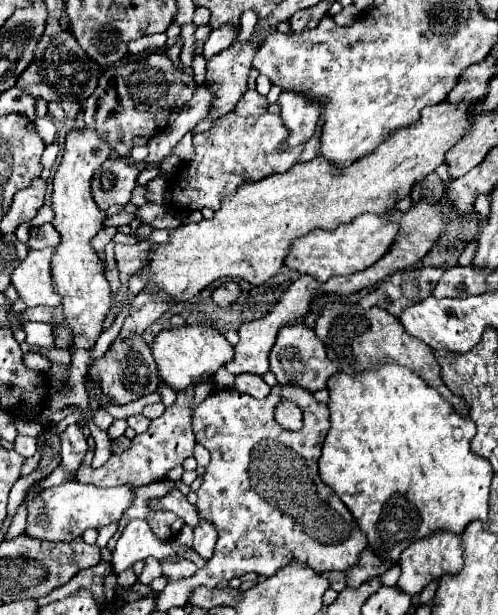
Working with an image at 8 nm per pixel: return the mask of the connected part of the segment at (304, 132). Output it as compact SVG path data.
M282 93L278 103L282 109L280 117L290 131L290 137L282 143L282 149L290 149L306 143L316 131L320 119L320 107L308 103L302 95L294 95L294 93Z

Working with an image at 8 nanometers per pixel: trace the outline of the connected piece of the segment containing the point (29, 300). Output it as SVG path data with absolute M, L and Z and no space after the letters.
M46 247L40 251L28 251L28 257L12 273L12 285L18 291L18 297L26 307L58 307L60 295L52 289L50 277L50 259L54 249Z

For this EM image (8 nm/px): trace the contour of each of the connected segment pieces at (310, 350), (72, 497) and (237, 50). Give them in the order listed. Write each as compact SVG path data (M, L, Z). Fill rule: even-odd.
M286 325L278 333L276 345L270 353L270 371L276 375L280 385L298 385L310 393L318 389L326 389L326 383L332 375L338 373L338 369L330 363L326 355L324 343L316 337L316 333L304 325Z
M76 479L66 481L58 487L50 487L42 491L42 501L44 501L44 515L46 523L30 523L26 525L26 535L32 539L42 539L42 541L70 541L80 537L86 529L102 529L104 525L112 521L120 521L122 513L130 507L134 499L134 489L132 487L110 487L110 489L100 489L94 485L84 485L78 483Z
M250 41L232 43L226 51L214 55L208 61L204 83L214 95L212 109L208 113L210 121L216 121L218 117L234 111L236 103L248 89L246 79L248 79L256 51L258 47L254 47L254 43Z

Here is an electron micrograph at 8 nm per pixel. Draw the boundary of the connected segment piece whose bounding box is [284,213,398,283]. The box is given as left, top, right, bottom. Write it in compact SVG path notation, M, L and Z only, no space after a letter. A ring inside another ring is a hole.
M360 215L348 225L340 225L334 231L316 229L304 237L292 241L292 247L284 259L286 267L314 277L318 283L326 283L336 275L352 275L374 265L394 243L398 225L390 225L390 215Z

